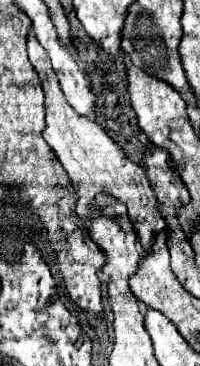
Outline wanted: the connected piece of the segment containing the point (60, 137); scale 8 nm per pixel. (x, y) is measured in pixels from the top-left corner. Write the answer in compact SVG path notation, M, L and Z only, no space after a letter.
M32 28L28 32L28 58L34 66L34 70L38 72L44 94L46 94L46 130L42 134L44 134L44 140L48 142L48 146L58 156L58 160L62 162L62 166L66 168L70 182L76 188L76 194L78 194L76 214L82 220L96 218L100 214L100 210L94 206L96 194L114 196L118 202L126 204L128 220L132 222L132 228L136 230L144 252L152 254L152 244L154 244L156 234L162 230L168 230L168 228L166 228L166 220L158 208L158 198L146 176L146 170L142 166L134 164L124 154L124 150L96 122L74 112L74 108L66 102L66 98L60 90L56 72L52 68L52 62L50 62L46 50L42 46L38 46Z

